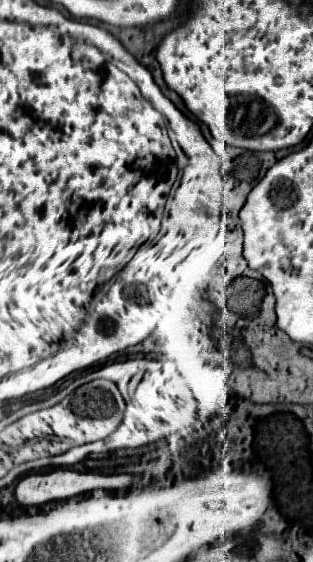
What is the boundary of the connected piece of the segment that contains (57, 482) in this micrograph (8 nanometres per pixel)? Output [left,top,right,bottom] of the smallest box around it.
[16,468,134,505]

